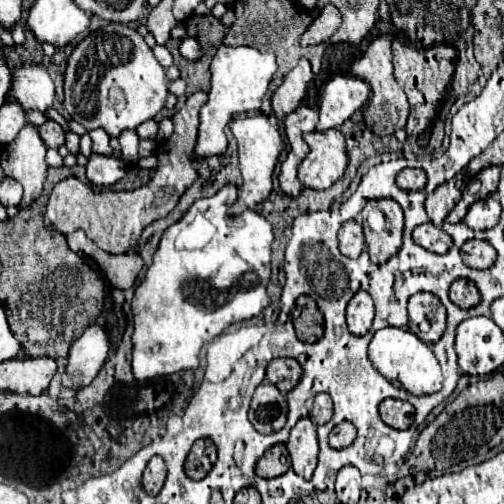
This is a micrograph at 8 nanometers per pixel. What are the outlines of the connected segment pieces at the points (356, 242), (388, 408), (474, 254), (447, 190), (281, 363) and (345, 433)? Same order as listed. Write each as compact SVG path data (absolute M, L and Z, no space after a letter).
M347 221L339 229L339 249L343 255L357 259L363 251L365 239L363 239L363 227L357 221Z
M385 399L379 405L379 411L381 411L381 419L393 429L411 427L413 415L415 415L415 407L407 401L401 401L401 399Z
M471 239L461 247L461 257L471 269L489 269L497 259L497 251L487 241Z
M453 178L445 185L439 185L431 195L427 195L425 209L427 209L427 215L435 227L441 227L441 223L445 221L449 211L457 205L457 201L462 197L461 190L455 188L455 184L456 178Z
M273 359L267 365L267 379L279 387L279 391L287 393L299 385L303 369L295 359Z
M343 421L333 427L333 431L329 435L329 445L333 449L345 449L355 441L355 437L357 437L357 429L349 421Z

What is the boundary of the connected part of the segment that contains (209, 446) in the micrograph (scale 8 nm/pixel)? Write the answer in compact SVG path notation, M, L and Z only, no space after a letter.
M199 439L195 441L195 445L191 447L189 455L187 455L187 461L185 461L185 473L189 475L189 469L195 469L199 471L197 475L189 475L191 479L203 479L205 469L211 469L211 465L215 463L217 459L217 449L213 445L211 439Z

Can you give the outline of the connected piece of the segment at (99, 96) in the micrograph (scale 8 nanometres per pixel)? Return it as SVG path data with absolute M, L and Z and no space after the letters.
M109 23L103 29L93 31L87 35L71 53L65 71L65 109L69 111L71 119L81 123L85 129L105 129L111 137L119 137L125 129L137 129L143 121L153 119L167 101L167 77L165 69L155 59L151 47L145 39L125 23Z

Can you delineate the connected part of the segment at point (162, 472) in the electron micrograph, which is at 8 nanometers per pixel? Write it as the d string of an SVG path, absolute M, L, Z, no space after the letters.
M153 457L149 463L147 463L147 469L143 473L143 489L149 493L149 495L157 495L165 483L165 477L167 477L167 465L161 457Z

